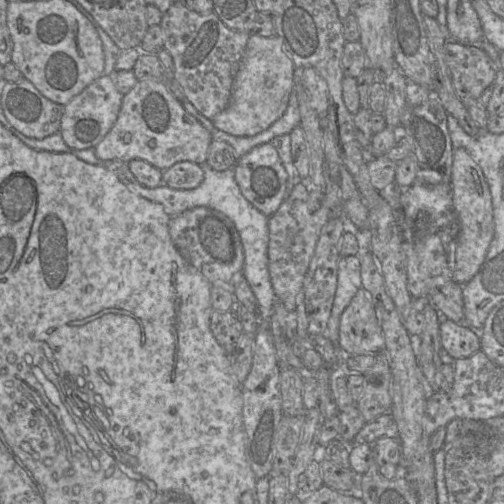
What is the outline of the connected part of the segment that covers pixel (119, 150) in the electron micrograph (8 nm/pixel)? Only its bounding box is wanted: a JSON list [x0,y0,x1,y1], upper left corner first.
[94,80,212,171]

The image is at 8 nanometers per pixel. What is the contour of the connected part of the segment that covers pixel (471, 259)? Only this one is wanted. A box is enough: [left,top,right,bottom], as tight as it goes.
[450,148,494,284]

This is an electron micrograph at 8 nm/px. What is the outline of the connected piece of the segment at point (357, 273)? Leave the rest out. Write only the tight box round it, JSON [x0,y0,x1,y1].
[324,255,362,362]

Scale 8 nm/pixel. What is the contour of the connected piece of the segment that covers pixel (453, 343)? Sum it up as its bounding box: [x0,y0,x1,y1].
[439,319,481,360]

